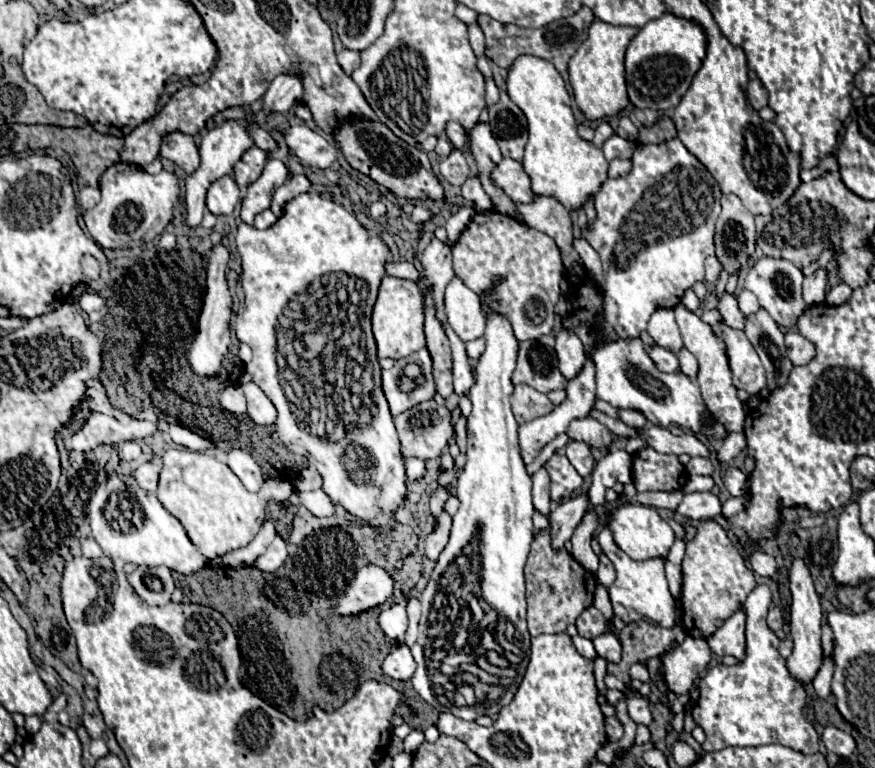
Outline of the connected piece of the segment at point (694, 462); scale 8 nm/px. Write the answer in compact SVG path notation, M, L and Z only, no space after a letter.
M699 456L691 457L690 461L685 466L688 475L711 476L714 471L714 466L708 458Z

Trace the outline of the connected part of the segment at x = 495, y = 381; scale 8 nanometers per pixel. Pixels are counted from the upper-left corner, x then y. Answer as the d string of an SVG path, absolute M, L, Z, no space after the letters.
M482 304L482 312L486 316L486 350L482 352L476 366L476 382L468 392L472 400L472 414L468 416L466 434L468 434L468 452L466 466L458 474L456 480L456 496L460 500L460 508L454 514L450 542L442 550L436 568L432 572L423 592L424 616L430 610L430 600L438 592L439 581L444 570L462 554L462 550L480 536L480 588L482 598L494 608L498 614L506 614L506 618L514 624L516 630L528 646L530 634L526 628L526 598L524 598L524 574L522 568L526 564L526 556L530 550L530 542L534 540L532 528L532 480L526 474L520 446L518 446L518 424L510 410L510 394L514 392L514 384L510 380L516 368L518 356L518 340L512 332L512 324L504 314L492 312L488 304Z

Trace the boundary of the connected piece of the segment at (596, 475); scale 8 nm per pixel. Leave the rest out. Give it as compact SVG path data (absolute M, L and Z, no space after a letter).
M626 450L608 452L592 472L592 484L588 490L590 504L604 504L604 494L616 482L632 484L632 456Z

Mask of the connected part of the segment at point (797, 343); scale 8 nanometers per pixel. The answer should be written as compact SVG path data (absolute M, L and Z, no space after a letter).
M800 332L786 334L786 350L788 350L788 358L792 360L794 366L808 364L808 360L812 360L812 356L816 354L814 344L810 340L806 340Z

